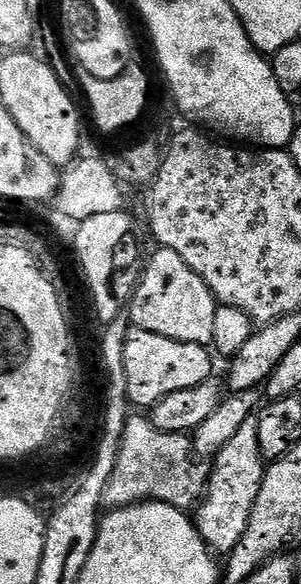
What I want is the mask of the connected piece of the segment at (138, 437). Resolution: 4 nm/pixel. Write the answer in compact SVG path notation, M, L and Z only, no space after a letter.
M147 416L126 417L119 456L111 480L103 492L103 503L109 510L133 506L136 502L162 502L186 512L192 511L209 487L208 461L194 453L193 440L188 434L159 432Z

